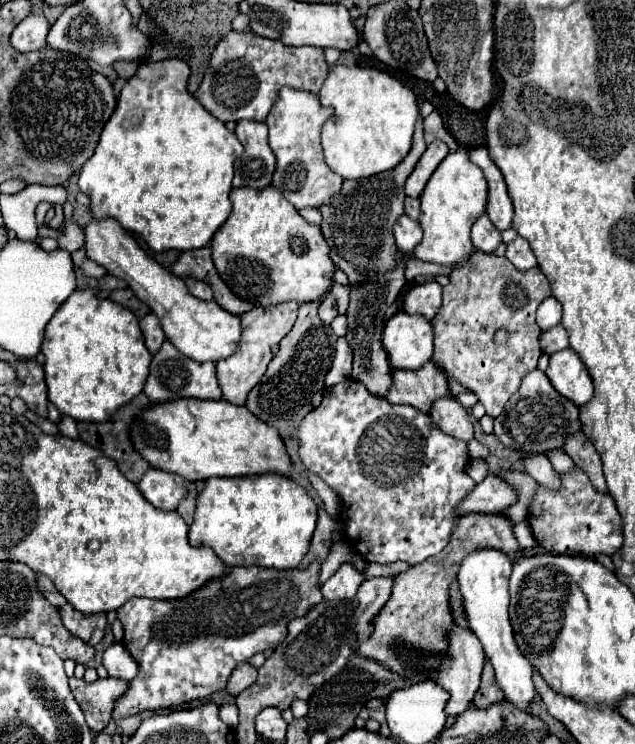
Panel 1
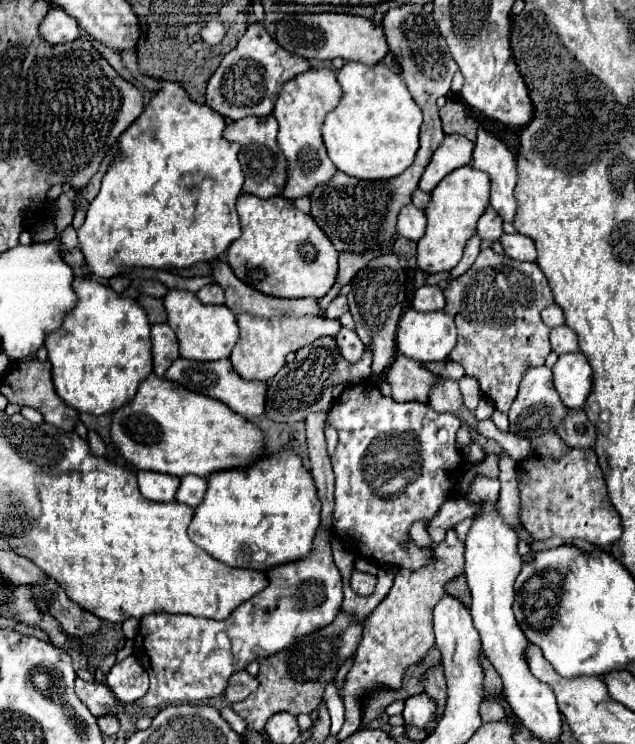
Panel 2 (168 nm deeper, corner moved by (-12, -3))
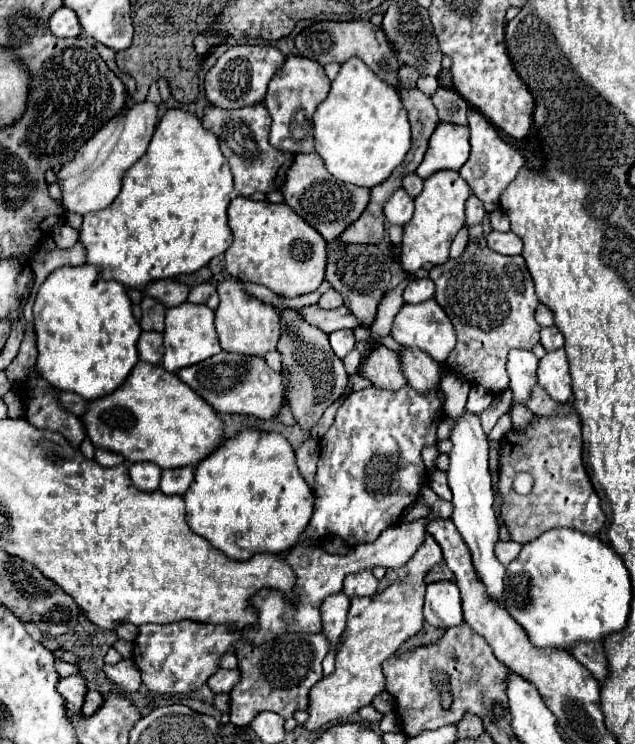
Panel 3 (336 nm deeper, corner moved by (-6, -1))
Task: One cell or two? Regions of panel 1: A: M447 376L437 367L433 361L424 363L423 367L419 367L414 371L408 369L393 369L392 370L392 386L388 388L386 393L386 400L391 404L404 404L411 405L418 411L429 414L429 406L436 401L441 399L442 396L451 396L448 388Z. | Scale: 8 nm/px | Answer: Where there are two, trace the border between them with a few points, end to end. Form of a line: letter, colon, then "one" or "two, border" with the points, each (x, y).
A: one

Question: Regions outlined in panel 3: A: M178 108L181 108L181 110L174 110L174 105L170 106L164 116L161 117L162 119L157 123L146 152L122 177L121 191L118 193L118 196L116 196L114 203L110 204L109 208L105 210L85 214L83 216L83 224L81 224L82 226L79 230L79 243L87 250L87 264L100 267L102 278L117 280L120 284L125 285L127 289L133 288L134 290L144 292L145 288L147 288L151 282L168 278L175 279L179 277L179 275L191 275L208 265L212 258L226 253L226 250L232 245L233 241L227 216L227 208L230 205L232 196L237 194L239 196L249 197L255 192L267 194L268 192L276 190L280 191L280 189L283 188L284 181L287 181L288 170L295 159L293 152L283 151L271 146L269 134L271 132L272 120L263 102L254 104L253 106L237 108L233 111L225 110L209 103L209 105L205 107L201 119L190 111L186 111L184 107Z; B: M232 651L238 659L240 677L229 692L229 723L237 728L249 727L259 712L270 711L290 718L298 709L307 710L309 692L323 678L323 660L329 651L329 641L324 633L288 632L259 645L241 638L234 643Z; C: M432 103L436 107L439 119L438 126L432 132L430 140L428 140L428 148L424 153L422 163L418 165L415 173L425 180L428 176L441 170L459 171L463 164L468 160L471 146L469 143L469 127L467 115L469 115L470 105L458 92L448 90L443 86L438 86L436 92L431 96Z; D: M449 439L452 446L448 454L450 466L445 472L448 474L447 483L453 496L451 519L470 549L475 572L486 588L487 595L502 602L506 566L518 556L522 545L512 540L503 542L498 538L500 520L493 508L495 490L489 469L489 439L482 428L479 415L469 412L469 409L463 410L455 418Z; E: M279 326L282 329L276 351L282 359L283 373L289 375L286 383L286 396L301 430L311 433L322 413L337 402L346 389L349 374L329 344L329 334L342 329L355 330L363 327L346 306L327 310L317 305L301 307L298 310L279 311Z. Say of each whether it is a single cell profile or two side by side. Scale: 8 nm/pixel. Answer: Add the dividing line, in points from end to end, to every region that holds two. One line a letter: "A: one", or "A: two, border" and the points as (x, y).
A: two, border (201, 119), (201, 124), (217, 137), (220, 151), (226, 159), (231, 172), (234, 193)
B: one
C: two, border (439, 121), (445, 120), (466, 126)
D: two, border (498, 538), (494, 544), (493, 551), (497, 559), (505, 567)
E: two, border (297, 310), (308, 323), (315, 324), (328, 334)

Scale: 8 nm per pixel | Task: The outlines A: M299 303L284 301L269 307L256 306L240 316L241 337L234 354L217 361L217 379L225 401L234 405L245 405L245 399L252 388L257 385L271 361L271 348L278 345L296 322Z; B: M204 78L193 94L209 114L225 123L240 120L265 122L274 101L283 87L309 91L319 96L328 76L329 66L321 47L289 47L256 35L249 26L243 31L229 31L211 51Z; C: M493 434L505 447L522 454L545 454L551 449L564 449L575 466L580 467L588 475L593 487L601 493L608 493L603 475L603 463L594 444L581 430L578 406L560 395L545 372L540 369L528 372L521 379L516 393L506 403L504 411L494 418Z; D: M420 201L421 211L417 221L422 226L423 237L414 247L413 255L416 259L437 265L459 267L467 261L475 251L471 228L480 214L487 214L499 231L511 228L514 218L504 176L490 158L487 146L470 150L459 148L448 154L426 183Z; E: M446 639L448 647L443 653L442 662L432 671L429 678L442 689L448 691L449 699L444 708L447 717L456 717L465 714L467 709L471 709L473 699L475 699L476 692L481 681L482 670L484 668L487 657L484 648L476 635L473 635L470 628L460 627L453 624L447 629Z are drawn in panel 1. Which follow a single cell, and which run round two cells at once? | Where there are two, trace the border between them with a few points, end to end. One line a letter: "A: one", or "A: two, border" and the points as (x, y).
A: one
B: one
C: two, border (581, 430), (570, 434), (564, 440), (561, 447)
D: two, border (467, 150), (467, 156), (479, 168), (485, 178), (487, 186), (485, 213)
E: one

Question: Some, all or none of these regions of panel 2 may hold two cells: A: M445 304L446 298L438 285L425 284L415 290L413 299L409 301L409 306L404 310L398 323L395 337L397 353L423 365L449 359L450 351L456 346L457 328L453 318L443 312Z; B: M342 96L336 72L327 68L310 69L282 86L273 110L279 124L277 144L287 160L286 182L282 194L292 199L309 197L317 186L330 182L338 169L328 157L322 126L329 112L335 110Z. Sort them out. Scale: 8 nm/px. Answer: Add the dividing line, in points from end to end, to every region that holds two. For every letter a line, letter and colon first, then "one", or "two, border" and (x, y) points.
A: two, border (409, 306), (420, 311), (442, 311)
B: one

